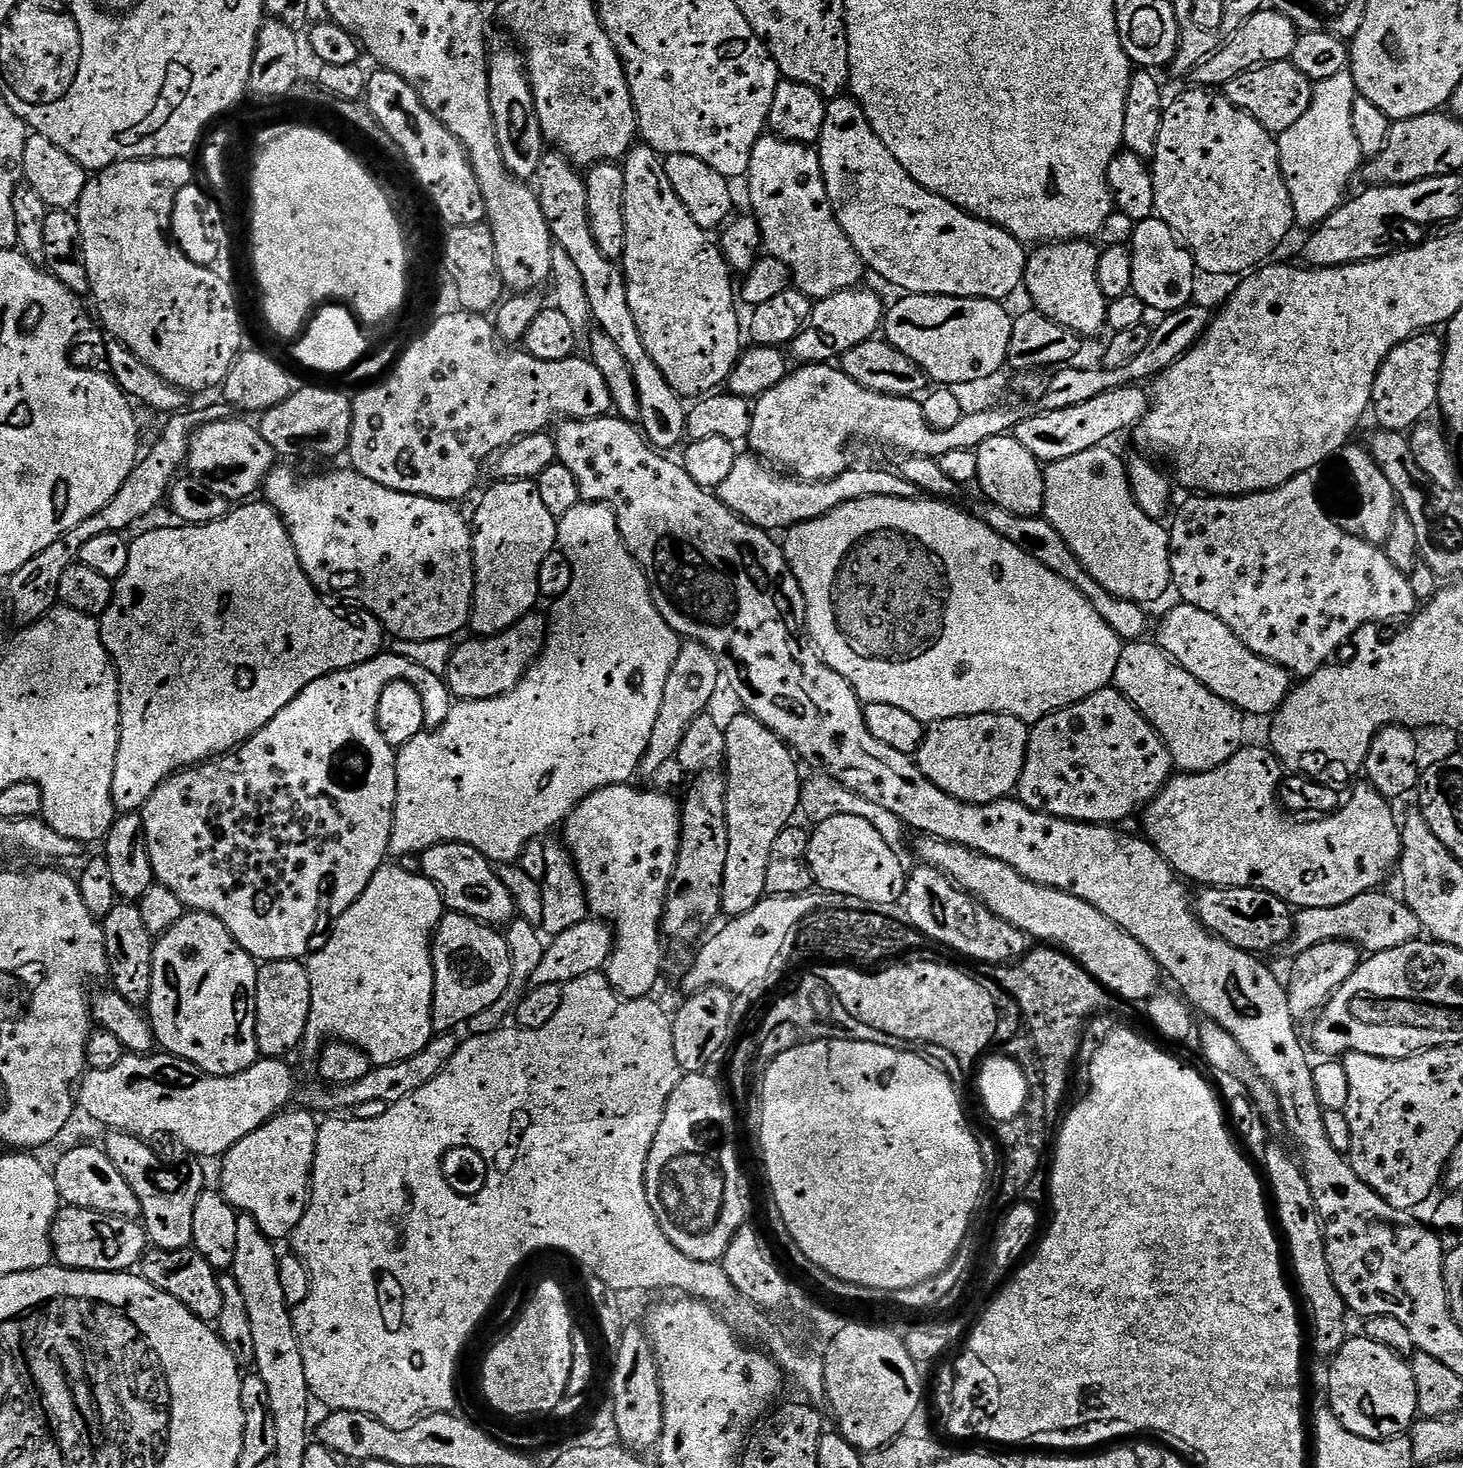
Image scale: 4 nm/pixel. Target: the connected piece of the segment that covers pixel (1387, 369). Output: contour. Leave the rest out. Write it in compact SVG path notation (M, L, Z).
M1431 331L1422 332L1402 342L1382 362L1376 375L1371 415L1376 415L1377 425L1391 432L1407 433L1425 419L1428 411L1437 407L1440 398L1440 375L1444 365L1446 344Z

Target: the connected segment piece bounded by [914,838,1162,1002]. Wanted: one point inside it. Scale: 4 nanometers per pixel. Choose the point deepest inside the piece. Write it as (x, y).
(1111, 955)

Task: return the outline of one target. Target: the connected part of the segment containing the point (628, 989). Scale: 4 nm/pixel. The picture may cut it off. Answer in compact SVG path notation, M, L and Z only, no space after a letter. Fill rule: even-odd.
M631 783L615 784L590 793L564 821L562 840L580 872L589 913L614 926L614 947L606 965L608 981L624 999L642 1000L651 993L648 991L655 986L664 964L664 944L660 936L664 904L668 901L668 887L680 849L681 805L664 792L632 787Z

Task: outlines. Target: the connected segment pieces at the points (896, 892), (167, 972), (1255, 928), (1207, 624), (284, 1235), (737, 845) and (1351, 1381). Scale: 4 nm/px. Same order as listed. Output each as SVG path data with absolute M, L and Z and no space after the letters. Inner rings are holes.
M840 816L817 823L811 829L808 838L808 865L812 871L815 887L821 893L833 892L836 896L849 896L852 900L861 900L864 906L884 906L892 904L905 895L908 887L906 869L898 860L898 855L886 844L882 834L866 820L858 816Z
M189 911L166 934L155 941L152 949L152 985L150 986L150 998L146 1005L146 1015L152 1025L152 1032L156 1036L156 1043L169 1056L179 1056L181 1060L188 1060L194 1066L198 1066L204 1072L215 1076L233 1076L242 1070L246 1070L258 1059L256 1046L256 974L258 971L257 961L252 955L226 930L226 926L218 918L214 918L208 912Z
M1205 887L1198 896L1198 915L1208 929L1242 952L1264 954L1279 944L1287 945L1294 935L1294 912L1282 898L1261 888Z
M1183 602L1161 620L1155 641L1176 663L1182 665L1212 693L1218 694L1247 715L1273 715L1292 689L1292 676L1284 668L1262 659L1220 618ZM1250 713L1250 714L1249 714Z
M303 1107L285 1110L224 1153L218 1190L237 1213L254 1218L269 1240L287 1241L308 1209L318 1120Z
M743 714L736 716L724 728L726 738L726 826L728 827L728 849L726 850L726 870L724 885L720 895L720 906L725 917L741 916L766 895L766 866L770 866L770 850L774 850L774 842L778 834L793 823L792 815L800 808L801 765L791 748L780 737L774 735L757 716Z
M1360 1334L1358 1338L1344 1341L1336 1355L1331 1357L1328 1368L1328 1400L1332 1413L1350 1430L1350 1434L1358 1434L1358 1438L1367 1440L1392 1440L1395 1436L1405 1435L1413 1427L1418 1416L1418 1394L1416 1380L1412 1376L1412 1369L1405 1357L1391 1352L1386 1346L1369 1340Z

